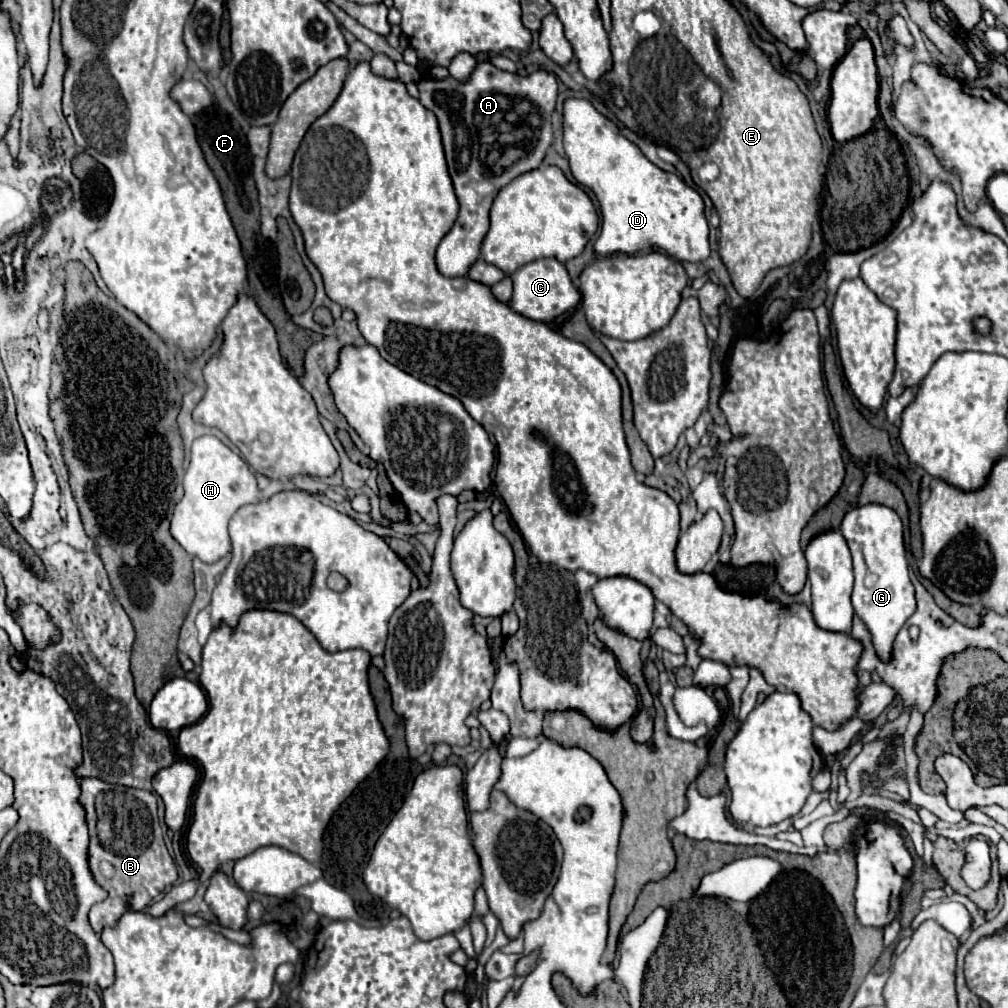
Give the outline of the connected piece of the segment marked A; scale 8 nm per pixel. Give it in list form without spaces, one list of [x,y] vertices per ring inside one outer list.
[[[479,62],[473,68],[467,82],[457,82],[453,76],[447,76],[447,78],[429,78],[427,76],[417,82],[417,88],[419,88],[421,104],[437,116],[439,130],[443,136],[449,174],[451,174],[451,180],[455,186],[455,194],[459,198],[459,206],[461,206],[457,222],[443,236],[443,240],[437,248],[437,268],[445,276],[465,276],[469,266],[479,256],[481,240],[485,238],[485,234],[489,230],[489,210],[491,210],[491,204],[493,204],[499,188],[505,186],[507,182],[511,182],[513,178],[517,178],[519,174],[535,170],[543,162],[545,152],[553,142],[551,114],[555,110],[559,84],[557,84],[555,74],[551,74],[547,70],[537,70],[529,76],[519,76],[519,74],[499,70],[489,62]]]

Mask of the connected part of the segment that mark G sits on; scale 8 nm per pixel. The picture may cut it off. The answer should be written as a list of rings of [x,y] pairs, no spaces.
[[[865,504],[849,510],[839,526],[853,554],[853,608],[873,634],[873,644],[881,660],[889,660],[893,638],[905,620],[915,612],[915,590],[909,580],[909,568],[903,546],[903,524],[897,512],[883,504]]]

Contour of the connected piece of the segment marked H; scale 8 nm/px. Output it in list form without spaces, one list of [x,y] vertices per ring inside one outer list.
[[[201,436],[193,442],[191,462],[183,478],[185,496],[175,506],[171,518],[171,536],[201,562],[215,562],[231,550],[227,522],[239,506],[259,500],[259,488],[247,462],[229,450],[215,436]]]

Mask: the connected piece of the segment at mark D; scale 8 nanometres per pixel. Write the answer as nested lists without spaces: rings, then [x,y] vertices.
[[[569,98],[563,108],[563,146],[569,160],[569,168],[573,178],[591,188],[601,204],[601,234],[595,240],[595,250],[599,254],[635,254],[639,250],[647,250],[647,246],[657,246],[665,250],[669,256],[681,262],[701,262],[709,256],[709,228],[703,214],[701,196],[689,188],[677,174],[665,172],[651,164],[641,150],[627,140],[619,128],[599,114],[591,102]]]

